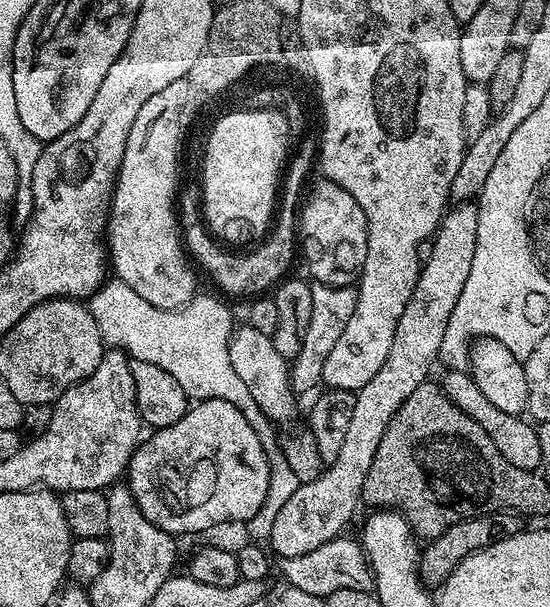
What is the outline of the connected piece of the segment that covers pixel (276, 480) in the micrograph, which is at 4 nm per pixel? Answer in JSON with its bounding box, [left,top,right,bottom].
[88,277,301,541]

